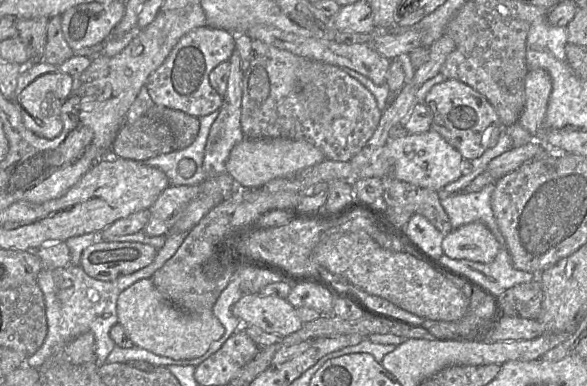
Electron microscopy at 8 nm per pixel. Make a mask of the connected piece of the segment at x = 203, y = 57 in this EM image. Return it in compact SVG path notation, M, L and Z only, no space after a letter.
M204 26L189 31L145 82L154 104L180 110L197 118L219 111L223 96L211 86L209 74L218 64L230 59L235 47L235 34L226 30Z

